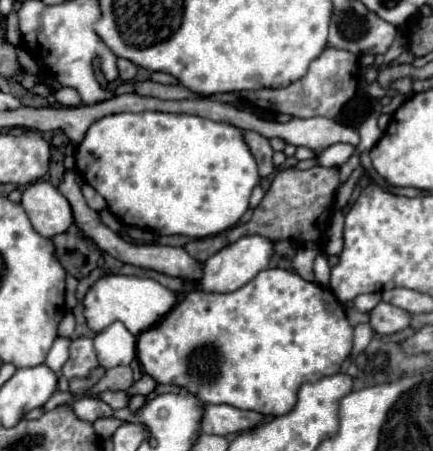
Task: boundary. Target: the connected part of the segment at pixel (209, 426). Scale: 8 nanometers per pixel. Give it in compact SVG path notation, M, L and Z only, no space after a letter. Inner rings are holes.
M206 405L202 431L210 435L244 433L254 429L262 421L264 421L264 415L258 411L244 411L232 405Z

